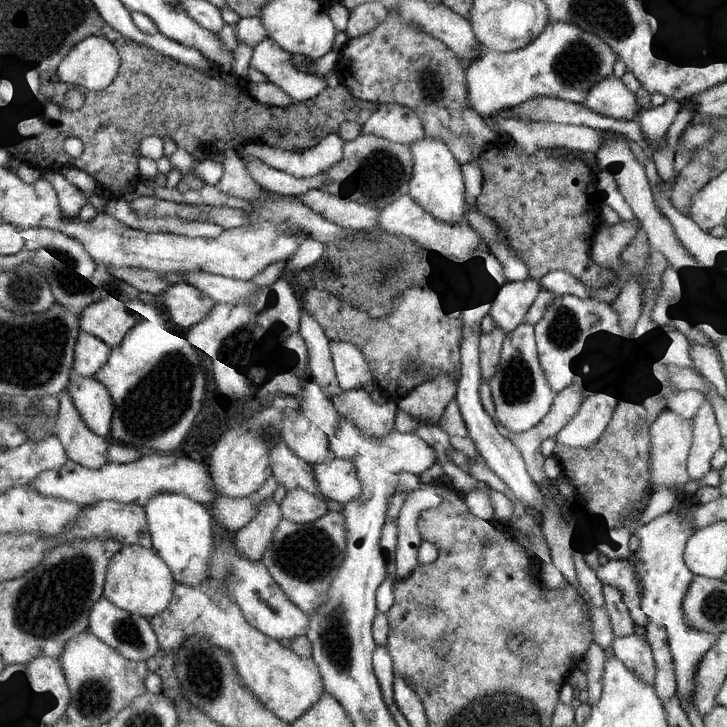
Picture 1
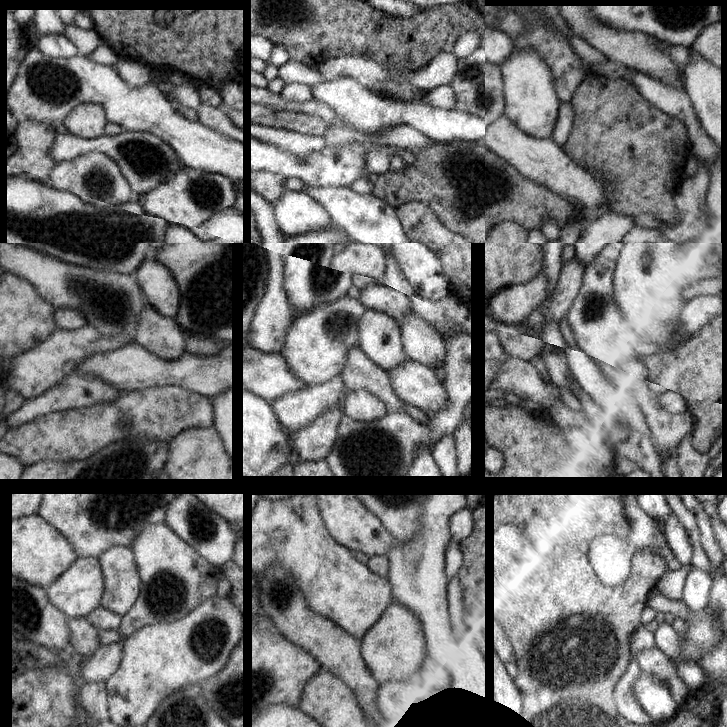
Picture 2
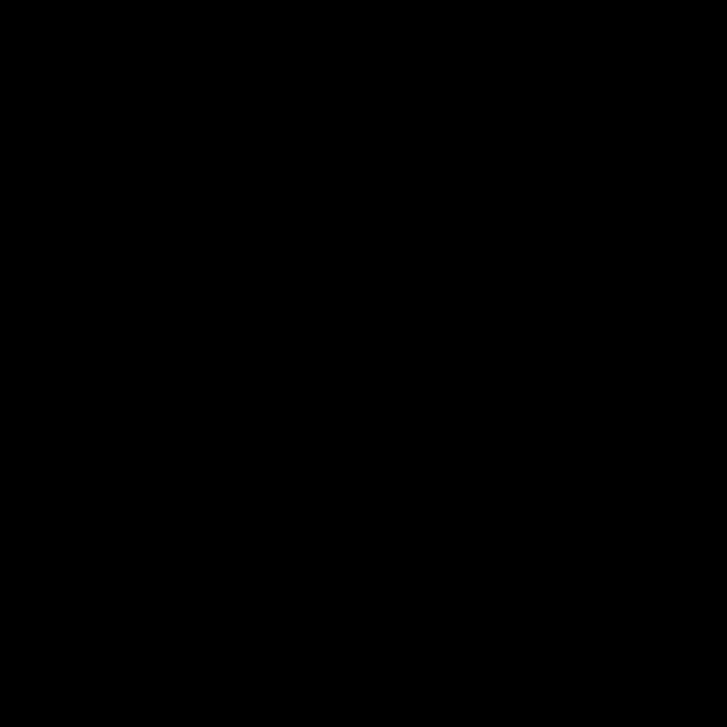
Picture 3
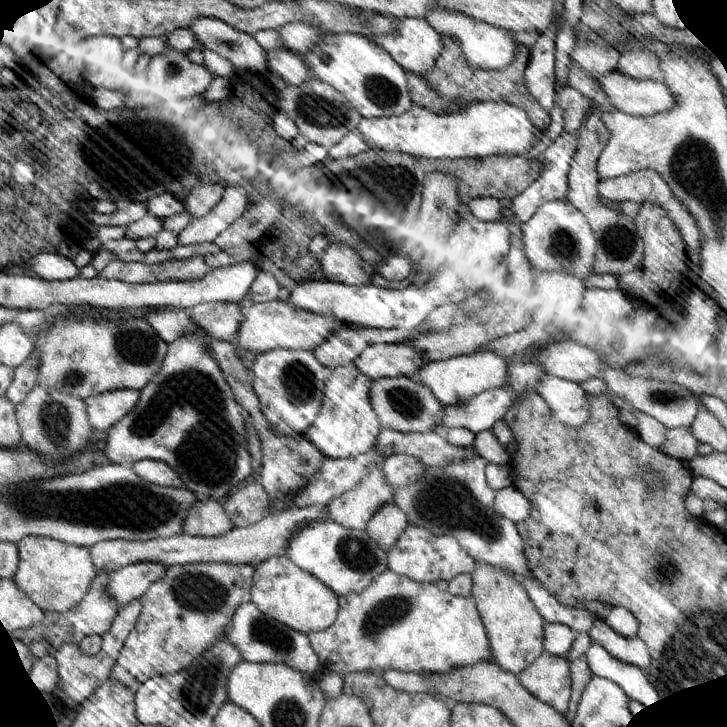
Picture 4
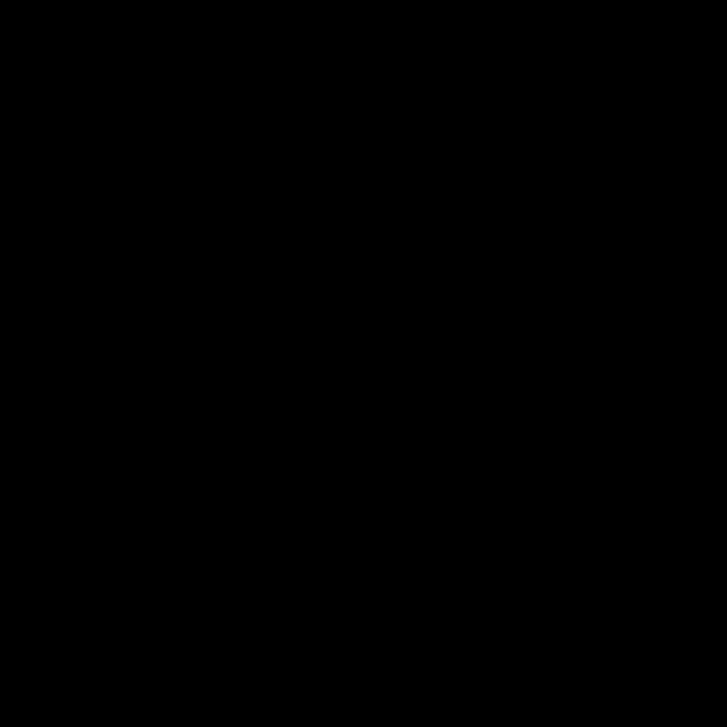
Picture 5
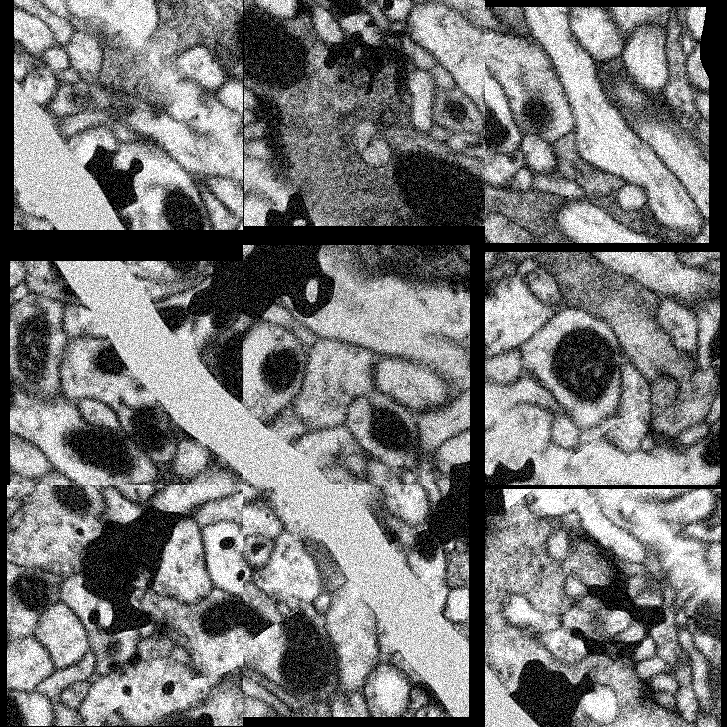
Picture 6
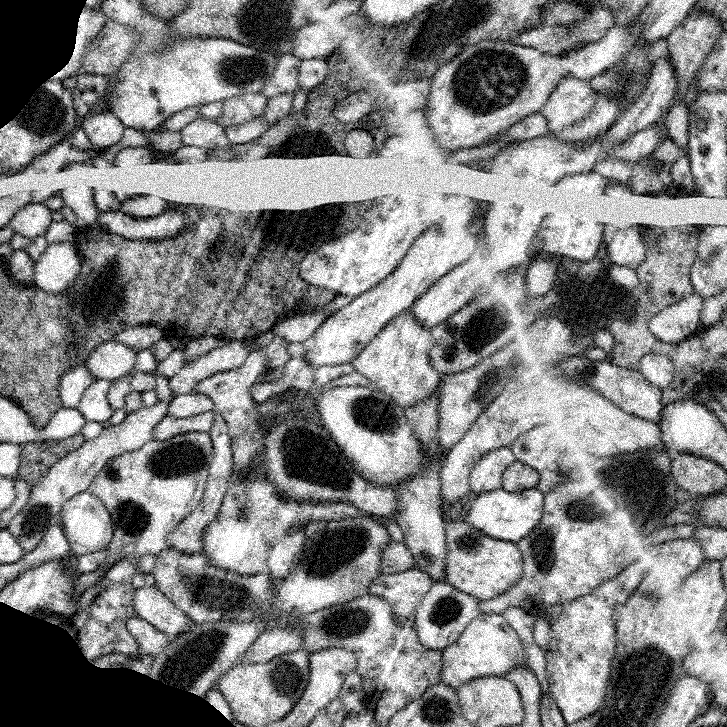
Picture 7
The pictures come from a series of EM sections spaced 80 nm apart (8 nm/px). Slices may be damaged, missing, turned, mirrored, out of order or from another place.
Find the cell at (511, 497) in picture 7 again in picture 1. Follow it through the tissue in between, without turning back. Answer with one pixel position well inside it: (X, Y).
(182, 531)

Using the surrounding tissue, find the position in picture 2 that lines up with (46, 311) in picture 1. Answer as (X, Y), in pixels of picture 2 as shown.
(120, 196)

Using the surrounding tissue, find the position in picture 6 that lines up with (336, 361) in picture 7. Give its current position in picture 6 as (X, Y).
(311, 324)

